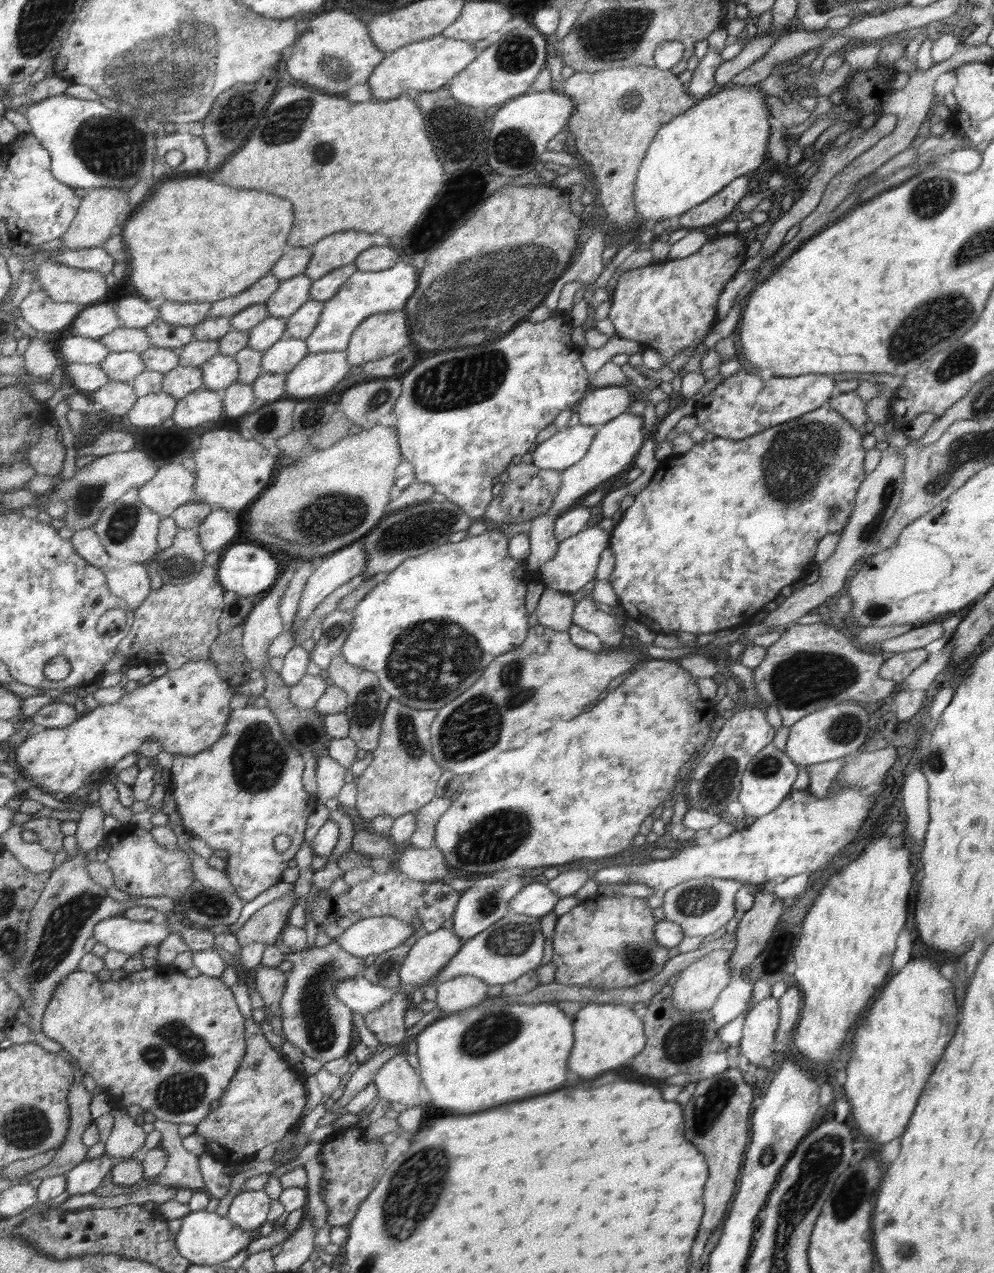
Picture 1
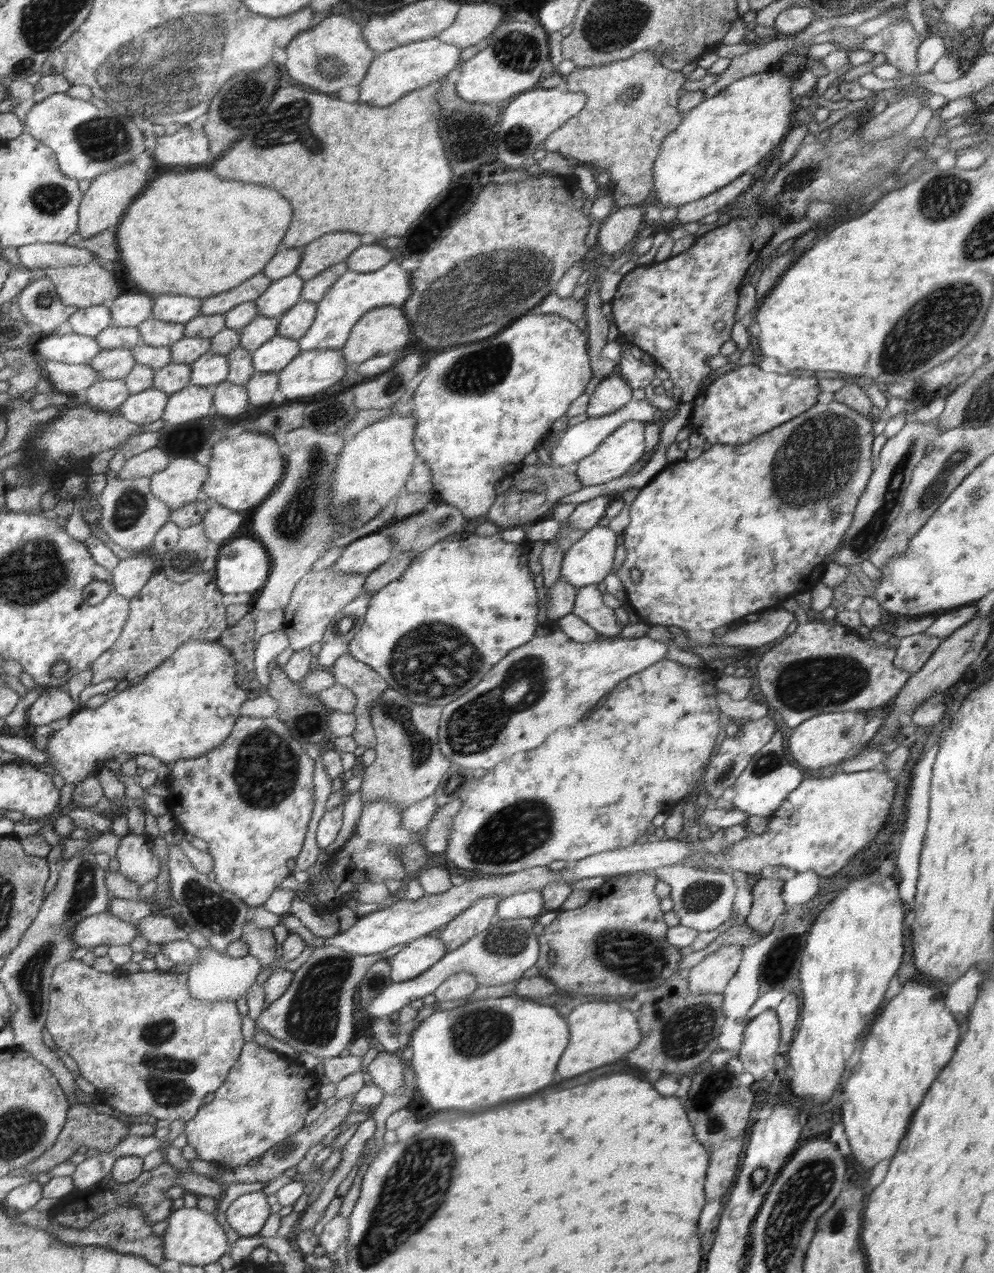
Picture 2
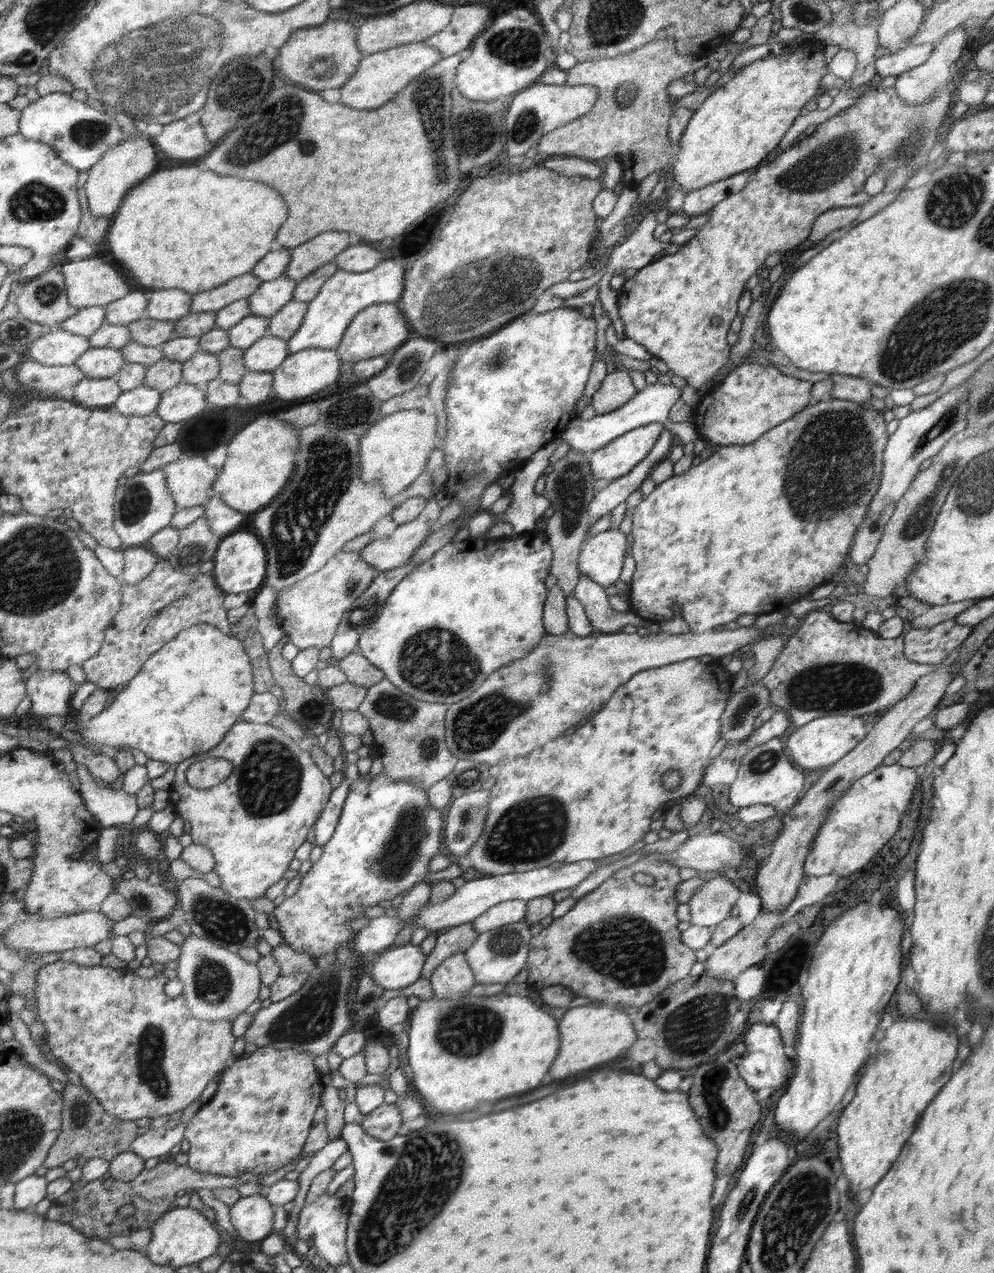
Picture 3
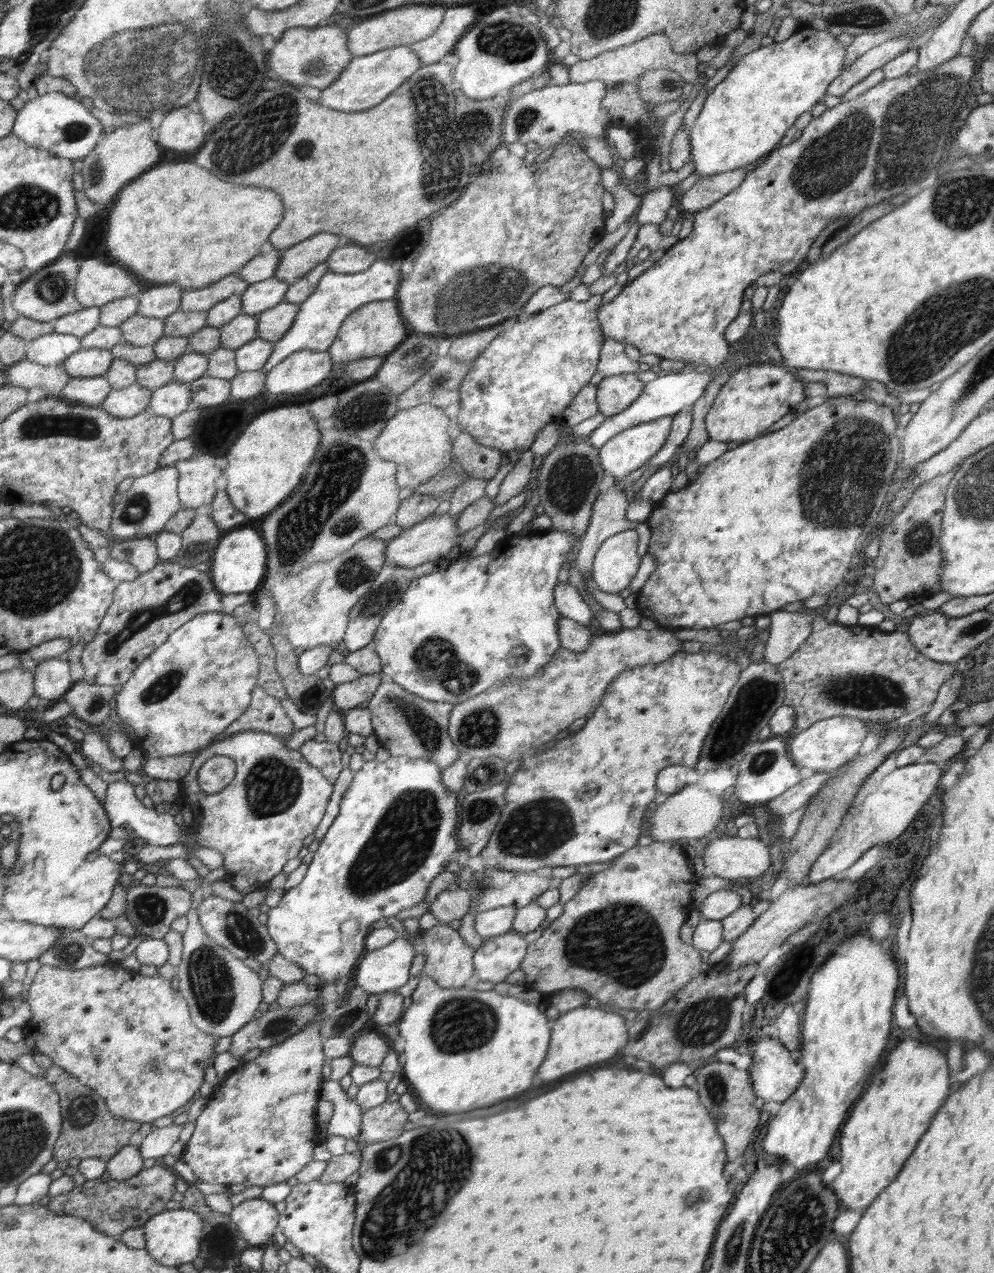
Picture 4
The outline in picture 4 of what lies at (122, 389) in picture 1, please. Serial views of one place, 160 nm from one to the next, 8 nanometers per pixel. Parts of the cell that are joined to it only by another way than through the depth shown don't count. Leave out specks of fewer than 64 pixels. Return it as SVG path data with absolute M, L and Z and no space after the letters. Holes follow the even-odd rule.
M105 375L88 378L70 378L61 388L63 399L74 401L80 405L98 406L113 388Z

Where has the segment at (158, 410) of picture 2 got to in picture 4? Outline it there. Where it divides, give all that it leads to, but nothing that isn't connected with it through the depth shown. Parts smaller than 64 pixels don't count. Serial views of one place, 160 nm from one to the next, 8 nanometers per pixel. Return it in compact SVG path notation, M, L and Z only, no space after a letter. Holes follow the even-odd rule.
M134 383L120 390L112 389L98 406L103 407L108 414L130 418L148 408L151 396L150 389Z

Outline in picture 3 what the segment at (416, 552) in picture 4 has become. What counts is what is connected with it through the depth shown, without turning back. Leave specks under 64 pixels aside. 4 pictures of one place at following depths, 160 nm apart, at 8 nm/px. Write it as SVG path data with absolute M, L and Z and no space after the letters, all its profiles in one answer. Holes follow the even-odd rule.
M436 496L433 497L414 520L401 524L388 537L369 542L360 551L360 558L381 571L407 565L416 550L437 529L437 521L442 511L437 502Z

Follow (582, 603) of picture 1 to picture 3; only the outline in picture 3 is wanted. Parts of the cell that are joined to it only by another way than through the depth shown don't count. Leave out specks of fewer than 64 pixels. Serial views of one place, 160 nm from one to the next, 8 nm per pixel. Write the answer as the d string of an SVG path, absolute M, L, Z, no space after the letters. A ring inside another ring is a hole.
M580 576L574 596L584 605L587 618L594 625L595 633L616 633L626 625L640 627L647 625L640 616L631 612L616 612L611 608L604 587L590 581L588 576Z

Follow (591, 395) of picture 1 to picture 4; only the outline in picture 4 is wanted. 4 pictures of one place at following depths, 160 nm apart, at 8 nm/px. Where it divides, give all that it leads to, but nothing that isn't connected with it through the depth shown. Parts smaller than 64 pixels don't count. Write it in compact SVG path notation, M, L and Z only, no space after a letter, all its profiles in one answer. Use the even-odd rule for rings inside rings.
M624 373L604 378L596 387L599 412L610 417L620 414L638 400L646 384L636 373Z

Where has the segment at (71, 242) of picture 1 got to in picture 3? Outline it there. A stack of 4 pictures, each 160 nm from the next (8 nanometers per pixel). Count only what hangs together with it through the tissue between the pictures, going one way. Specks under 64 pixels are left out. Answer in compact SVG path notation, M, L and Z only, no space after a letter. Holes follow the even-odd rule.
M129 132L129 137L123 145L110 150L98 164L88 169L88 178L83 185L84 202L88 206L88 213L94 217L114 218L123 205L124 197L134 189L134 186L144 180L156 168L156 154L149 140L144 140L140 134Z

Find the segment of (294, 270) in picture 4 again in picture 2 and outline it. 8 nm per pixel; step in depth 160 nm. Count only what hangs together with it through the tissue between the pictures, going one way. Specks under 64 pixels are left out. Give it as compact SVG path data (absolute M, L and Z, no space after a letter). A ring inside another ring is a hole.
M344 232L344 234L326 234L310 245L304 245L303 260L296 274L310 280L326 270L329 266L346 261L359 246L362 245L360 234Z

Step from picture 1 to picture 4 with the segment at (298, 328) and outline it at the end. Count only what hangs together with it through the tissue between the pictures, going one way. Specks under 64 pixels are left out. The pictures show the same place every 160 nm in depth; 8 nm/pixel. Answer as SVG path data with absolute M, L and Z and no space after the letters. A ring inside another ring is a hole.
M284 300L274 309L257 315L257 337L268 342L278 342L292 326L299 308L299 304L292 304Z

